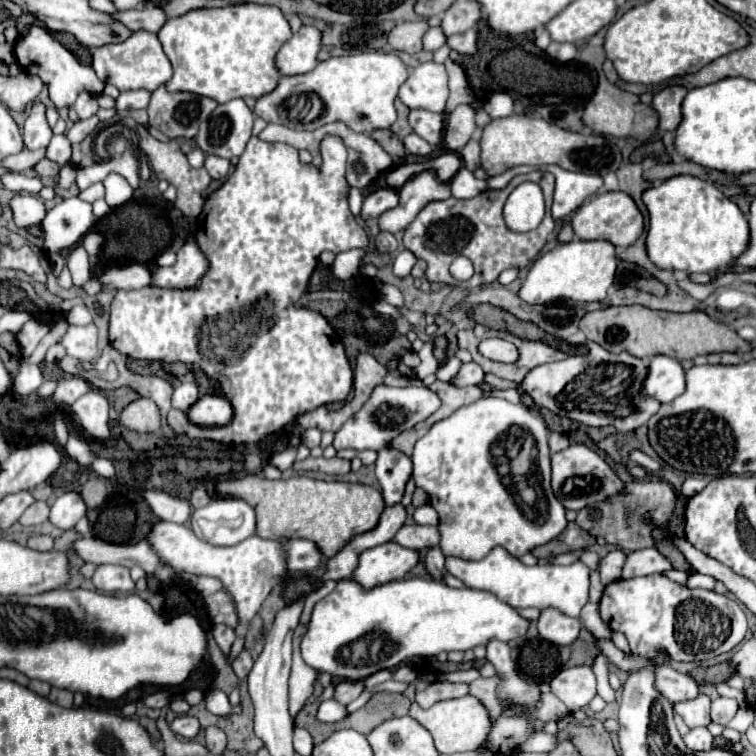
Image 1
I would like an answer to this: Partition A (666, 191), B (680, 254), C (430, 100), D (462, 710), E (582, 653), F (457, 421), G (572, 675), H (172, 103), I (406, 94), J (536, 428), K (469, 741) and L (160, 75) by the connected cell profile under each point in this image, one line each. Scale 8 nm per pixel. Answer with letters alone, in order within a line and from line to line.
A B
C I
D K
E
F J
G
H
L

